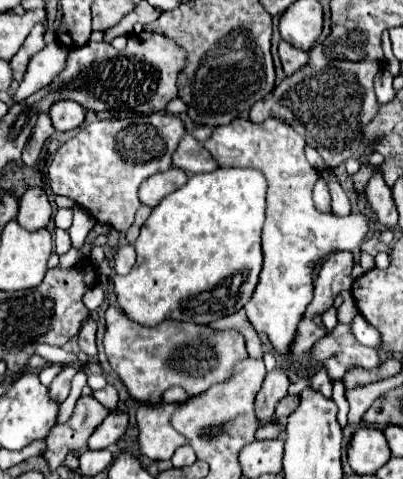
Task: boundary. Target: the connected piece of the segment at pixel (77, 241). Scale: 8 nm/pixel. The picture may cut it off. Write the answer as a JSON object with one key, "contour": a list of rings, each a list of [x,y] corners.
{"contour":[[[75,206],[73,208],[73,226],[69,228],[69,236],[71,236],[71,244],[73,248],[81,250],[85,244],[85,238],[89,234],[89,230],[95,226],[95,220],[91,220],[91,216],[87,216],[87,212],[83,212],[83,208]]]}

